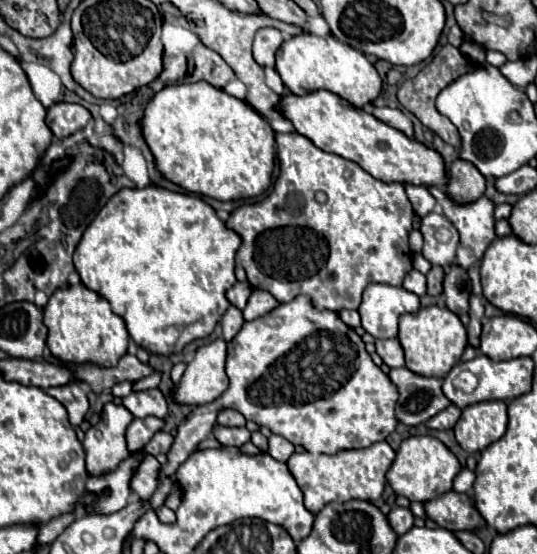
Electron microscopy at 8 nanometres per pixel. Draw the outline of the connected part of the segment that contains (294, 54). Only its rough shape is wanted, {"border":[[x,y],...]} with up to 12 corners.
{"border":[[333,35],[283,41],[277,73],[295,95],[327,89],[363,107],[381,77]]}

